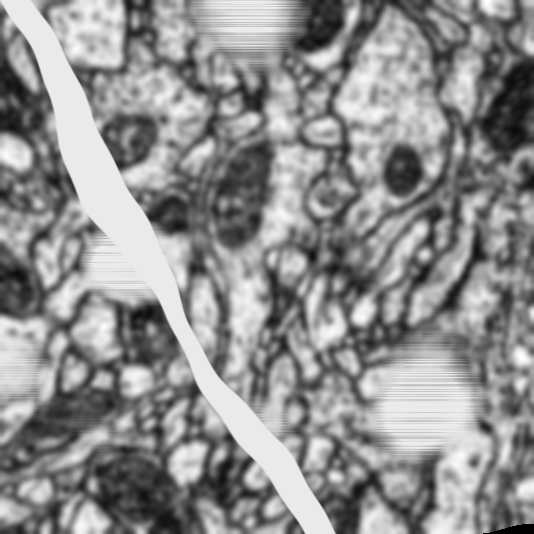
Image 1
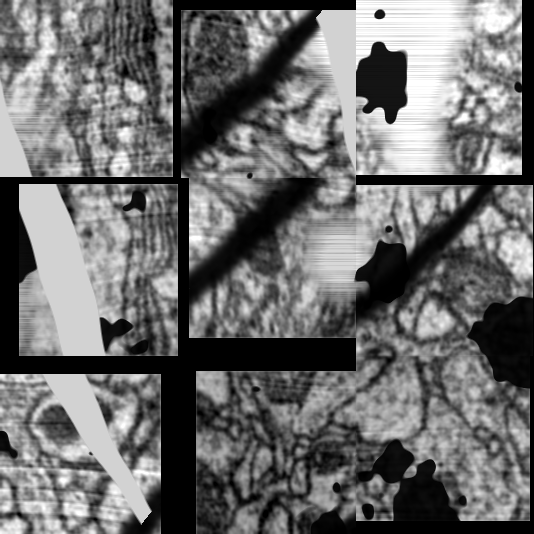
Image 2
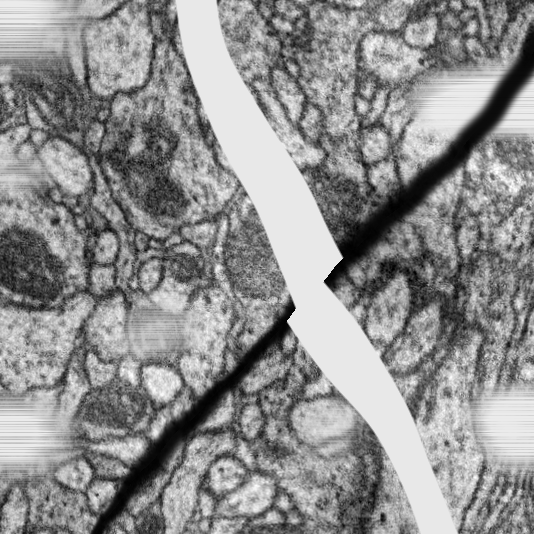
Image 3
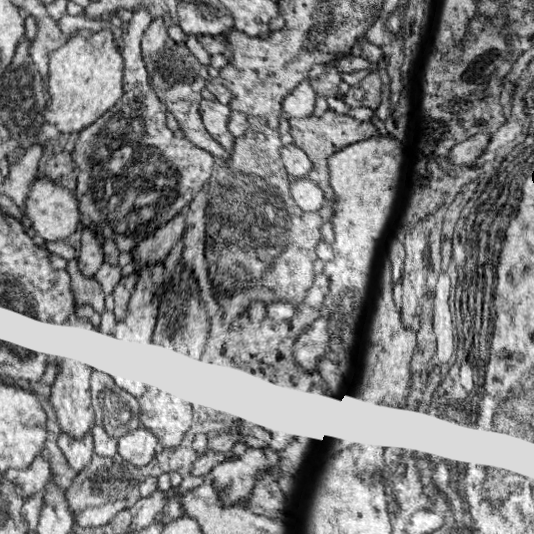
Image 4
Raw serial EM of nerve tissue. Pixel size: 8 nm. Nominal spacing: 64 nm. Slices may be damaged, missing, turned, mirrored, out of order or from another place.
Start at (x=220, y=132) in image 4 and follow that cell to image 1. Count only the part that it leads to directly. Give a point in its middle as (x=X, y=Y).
(x=226, y=82)

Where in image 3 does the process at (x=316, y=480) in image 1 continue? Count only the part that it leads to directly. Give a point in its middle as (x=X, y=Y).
(x=223, y=530)

